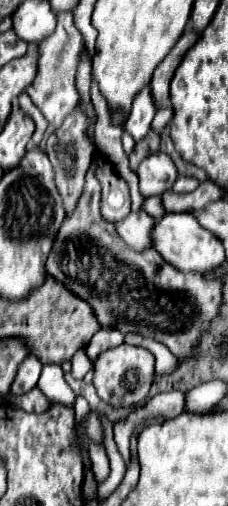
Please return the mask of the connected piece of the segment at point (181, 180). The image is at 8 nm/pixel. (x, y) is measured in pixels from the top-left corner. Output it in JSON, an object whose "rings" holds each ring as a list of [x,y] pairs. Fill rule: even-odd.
{"rings":[[[178,176],[172,190],[174,192],[194,192],[198,188],[198,180],[196,178],[188,178],[188,176]]]}

